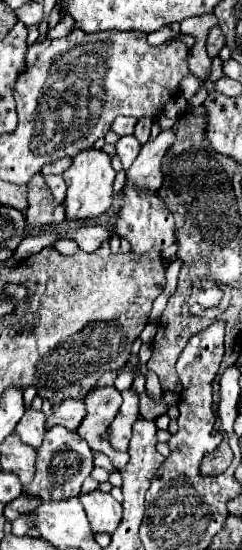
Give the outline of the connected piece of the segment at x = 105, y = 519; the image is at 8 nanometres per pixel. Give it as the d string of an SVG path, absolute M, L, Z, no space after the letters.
M89 492L81 496L81 504L95 532L113 534L121 522L121 504L105 492Z

